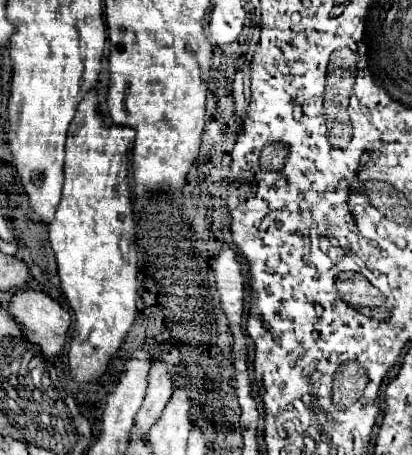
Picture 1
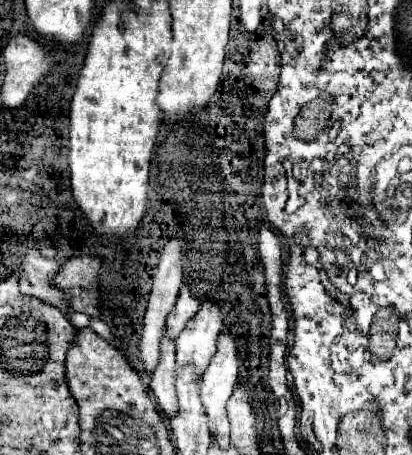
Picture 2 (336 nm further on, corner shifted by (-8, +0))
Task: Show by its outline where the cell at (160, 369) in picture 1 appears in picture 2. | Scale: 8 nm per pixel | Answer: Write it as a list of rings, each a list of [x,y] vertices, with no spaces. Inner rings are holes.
[[[182,287],[180,289],[180,295],[178,295],[178,301],[174,305],[174,309],[170,311],[168,315],[168,321],[166,321],[166,335],[170,339],[178,339],[180,331],[184,331],[186,323],[192,319],[192,315],[196,315],[196,311],[202,307],[202,301],[192,293],[190,287]]]

